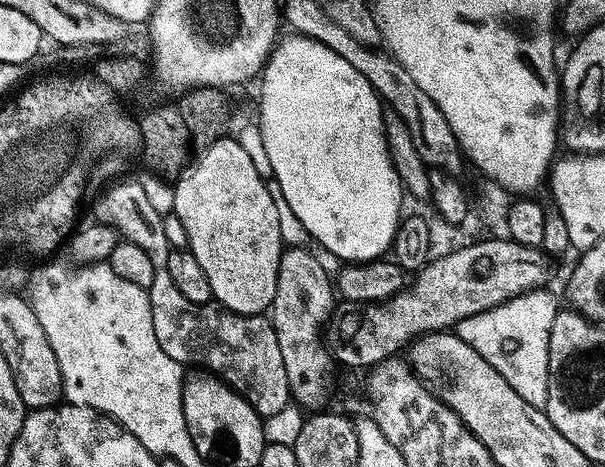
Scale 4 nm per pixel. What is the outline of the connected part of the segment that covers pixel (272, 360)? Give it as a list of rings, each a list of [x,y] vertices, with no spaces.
[[[122,182],[114,186],[96,204],[94,208],[95,221],[102,226],[111,226],[117,232],[119,239],[136,244],[148,254],[156,270],[156,280],[152,280],[152,288],[148,291],[152,304],[152,324],[156,328],[156,340],[160,340],[160,348],[172,356],[184,368],[190,368],[193,362],[199,362],[199,367],[219,377],[230,385],[239,396],[246,398],[248,404],[261,418],[268,419],[284,412],[284,408],[292,405],[290,385],[288,384],[288,368],[284,368],[284,356],[280,352],[280,340],[276,340],[276,328],[269,317],[244,316],[234,314],[231,310],[224,310],[217,304],[197,306],[192,300],[178,297],[176,284],[172,284],[172,275],[166,267],[168,247],[166,237],[162,231],[163,211],[154,207],[150,194],[142,182]]]

